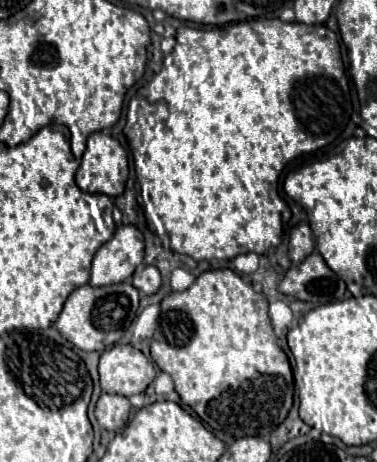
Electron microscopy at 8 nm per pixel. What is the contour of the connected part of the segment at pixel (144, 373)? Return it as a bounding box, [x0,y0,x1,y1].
[98,344,156,396]

